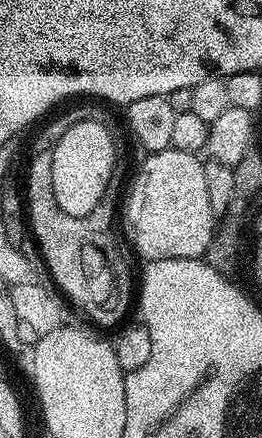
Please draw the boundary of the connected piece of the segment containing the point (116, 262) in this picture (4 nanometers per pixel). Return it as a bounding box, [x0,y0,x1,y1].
[23,152,129,325]

